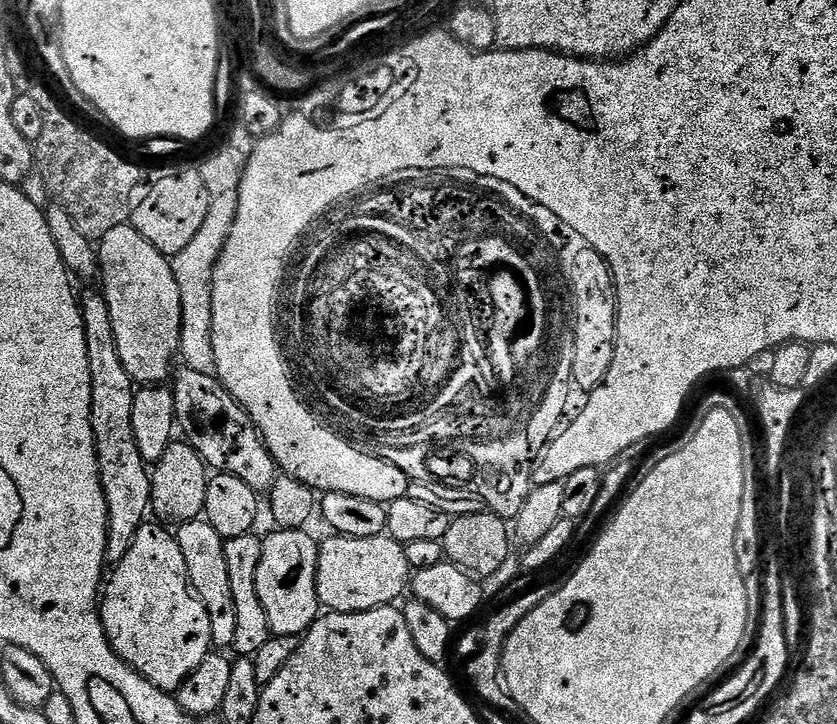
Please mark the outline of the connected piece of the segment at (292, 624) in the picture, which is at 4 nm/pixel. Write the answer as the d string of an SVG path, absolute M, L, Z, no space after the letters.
M281 528L263 537L262 558L254 575L258 602L262 602L262 610L266 610L266 622L270 622L273 636L303 637L321 615L322 605L316 589L320 544L310 533L298 528Z

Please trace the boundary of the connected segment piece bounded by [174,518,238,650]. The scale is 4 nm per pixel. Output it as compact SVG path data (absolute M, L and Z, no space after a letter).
M203 518L179 525L174 535L178 546L182 546L182 558L186 558L189 585L202 602L202 606L206 606L206 614L210 614L213 649L231 649L238 617L234 615L234 590L230 590L230 570L226 566L225 541L218 534L218 530L214 530L214 526L210 526L210 522Z

